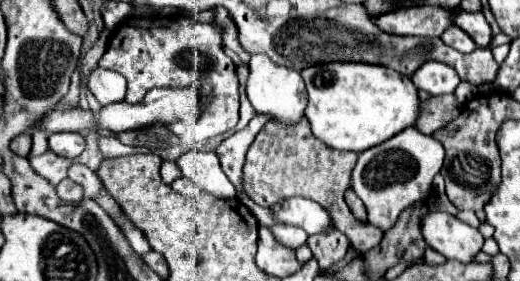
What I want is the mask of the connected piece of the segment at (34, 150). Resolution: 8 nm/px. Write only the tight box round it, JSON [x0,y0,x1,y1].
[31,129,49,155]

